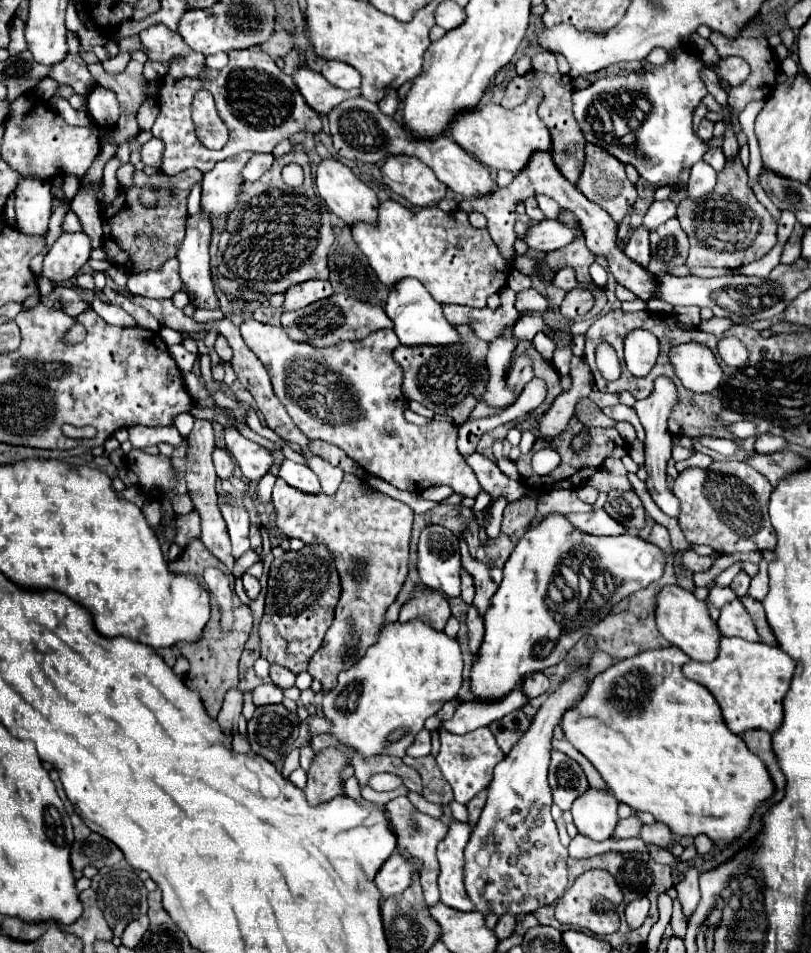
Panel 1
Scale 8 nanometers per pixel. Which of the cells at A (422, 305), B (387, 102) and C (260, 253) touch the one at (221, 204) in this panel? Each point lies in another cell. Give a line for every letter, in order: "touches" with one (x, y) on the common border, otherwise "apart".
A: apart
B: apart
C: touches (237, 202)

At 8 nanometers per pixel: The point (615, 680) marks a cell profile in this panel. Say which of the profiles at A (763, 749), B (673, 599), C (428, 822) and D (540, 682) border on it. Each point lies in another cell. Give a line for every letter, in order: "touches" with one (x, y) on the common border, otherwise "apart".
A: touches (761, 761)
B: touches (683, 651)
C: apart
D: apart

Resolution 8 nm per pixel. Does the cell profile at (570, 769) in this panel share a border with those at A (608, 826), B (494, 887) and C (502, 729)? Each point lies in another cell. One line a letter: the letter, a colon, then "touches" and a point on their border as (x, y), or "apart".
A: touches (576, 799)
B: touches (547, 777)
C: apart

